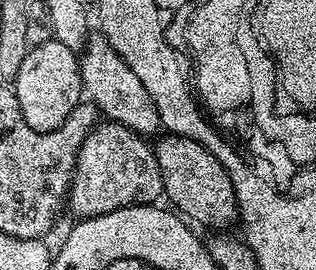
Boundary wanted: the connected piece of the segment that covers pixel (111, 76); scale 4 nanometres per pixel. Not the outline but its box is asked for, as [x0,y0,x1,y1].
[78,34,162,138]

